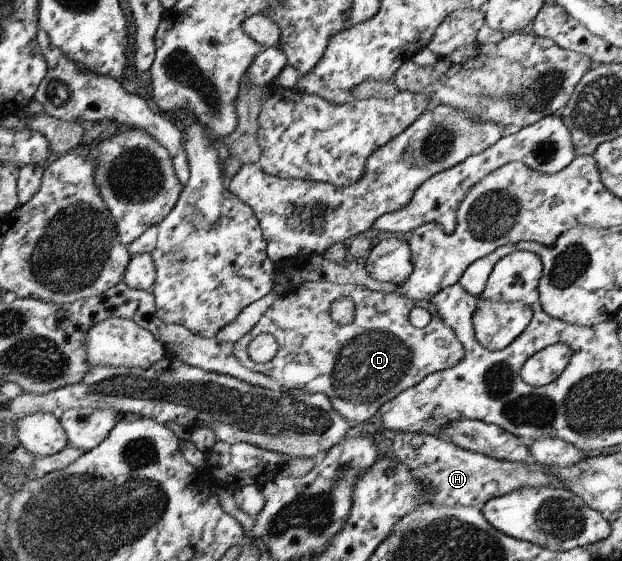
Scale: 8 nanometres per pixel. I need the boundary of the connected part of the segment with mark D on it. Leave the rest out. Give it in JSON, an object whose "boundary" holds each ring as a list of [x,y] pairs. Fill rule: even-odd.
{"boundary":[[[304,282],[299,284],[298,286],[293,285],[291,289],[284,291],[280,294],[274,301],[272,305],[260,315],[260,319],[254,326],[251,331],[248,333],[244,333],[242,337],[238,341],[235,341],[232,344],[232,353],[234,353],[234,359],[242,365],[242,367],[246,367],[250,371],[257,371],[258,373],[262,373],[270,377],[270,379],[274,379],[276,383],[279,385],[281,389],[290,389],[290,390],[302,390],[308,393],[316,393],[320,392],[326,395],[327,398],[330,399],[331,405],[335,408],[335,410],[342,416],[344,419],[350,421],[352,420],[354,423],[359,423],[359,425],[366,421],[366,419],[370,419],[375,413],[379,412],[379,409],[382,408],[382,405],[386,404],[387,401],[394,399],[394,397],[398,396],[400,392],[404,392],[408,388],[412,388],[414,385],[419,384],[420,381],[424,380],[424,377],[427,377],[430,373],[436,372],[442,369],[446,369],[448,367],[454,367],[456,363],[459,363],[460,360],[463,359],[465,355],[464,345],[462,345],[459,339],[456,339],[454,331],[448,327],[448,325],[444,325],[444,321],[440,319],[440,315],[436,313],[436,309],[434,309],[434,305],[432,302],[423,302],[414,300],[411,298],[404,297],[400,295],[398,292],[375,292],[369,290],[367,287],[364,287],[360,284],[335,284],[330,282]],[[338,297],[348,297],[352,303],[354,303],[354,317],[352,321],[348,323],[348,325],[336,325],[330,317],[328,317],[328,307],[330,307],[330,303],[334,301],[334,299],[338,299]],[[414,307],[422,307],[428,311],[430,314],[430,323],[422,328],[413,327],[408,322],[408,313],[410,313],[410,309],[414,309]],[[262,333],[266,333],[266,335],[272,335],[274,337],[274,341],[276,341],[277,349],[276,353],[274,353],[274,357],[270,361],[266,361],[266,363],[258,364],[254,363],[248,357],[246,353],[246,347],[248,347],[248,343],[254,339],[257,335],[262,335]]]}

